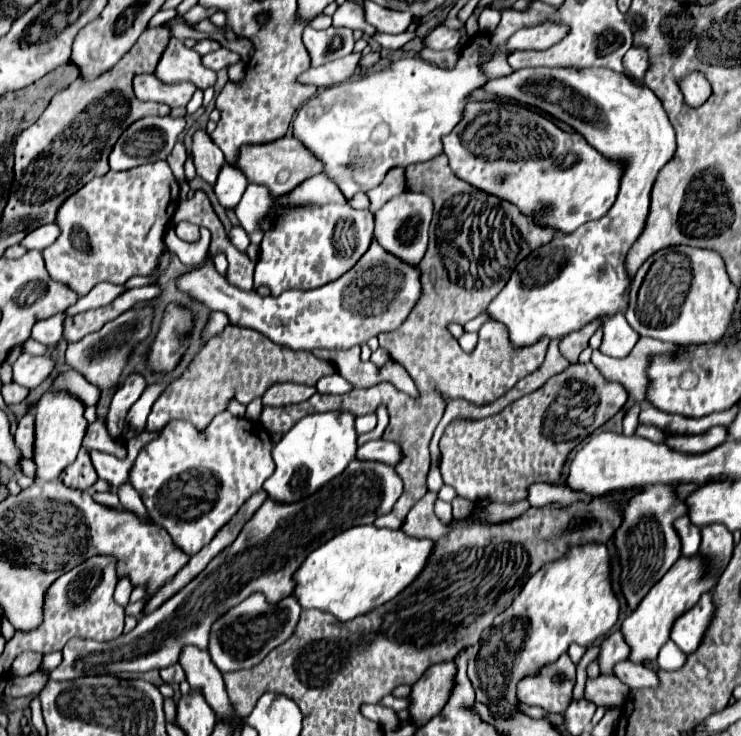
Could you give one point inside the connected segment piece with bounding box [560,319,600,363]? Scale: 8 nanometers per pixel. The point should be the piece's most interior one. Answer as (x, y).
(571, 346)

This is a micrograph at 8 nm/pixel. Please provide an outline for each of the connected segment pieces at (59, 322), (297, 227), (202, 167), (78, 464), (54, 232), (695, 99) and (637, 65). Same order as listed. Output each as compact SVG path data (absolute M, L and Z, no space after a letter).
M56 313L48 319L40 319L34 323L30 337L42 345L56 345L64 335L64 321L66 313Z
M286 205L276 207L272 229L264 233L254 273L254 287L266 285L272 295L286 289L310 291L348 273L372 243L374 215L348 205Z
M206 131L194 133L194 145L192 145L192 161L196 167L196 173L210 185L216 183L216 177L224 165L224 155L220 155L220 147L208 139Z
M82 447L78 459L60 473L60 481L72 489L90 489L97 479L97 473L90 461L90 451L86 447Z
M48 223L48 225L38 227L36 231L28 233L28 235L24 237L22 245L24 245L26 249L38 249L38 251L42 251L42 249L50 247L50 245L58 239L58 235L60 235L60 227L58 227L56 223Z
M694 71L692 75L682 77L680 91L682 91L682 95L690 107L700 107L710 95L710 83L702 73Z
M642 45L630 47L630 51L623 57L623 65L632 73L636 75L636 79L644 79L644 73L648 71L650 63L648 63L648 51Z

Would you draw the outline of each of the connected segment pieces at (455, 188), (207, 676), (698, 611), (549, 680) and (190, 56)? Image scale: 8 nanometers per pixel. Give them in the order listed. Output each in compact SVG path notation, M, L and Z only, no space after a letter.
M438 155L428 163L410 165L404 171L404 179L406 179L406 191L420 191L432 197L434 221L438 219L438 213L442 211L446 199L452 199L456 193L472 191L464 181L452 175L446 155Z
M184 645L178 663L186 673L190 687L204 687L204 697L208 699L208 705L216 711L216 715L232 711L232 705L224 691L222 673L216 665L212 665L212 659L206 655L206 651L192 645Z
M708 593L704 595L704 599L700 599L700 603L696 603L696 607L692 607L690 611L676 619L676 623L672 625L670 639L678 645L680 651L692 653L700 645L700 635L704 635L704 631L708 629L710 619L712 619L712 595Z
M568 653L544 665L536 675L524 677L516 685L516 697L524 705L542 707L550 715L562 715L572 701L576 667Z
M172 37L172 43L168 45L168 51L164 51L154 75L168 84L188 81L202 91L214 87L216 83L216 73L208 71L202 65L200 55L194 49L188 49L176 37Z

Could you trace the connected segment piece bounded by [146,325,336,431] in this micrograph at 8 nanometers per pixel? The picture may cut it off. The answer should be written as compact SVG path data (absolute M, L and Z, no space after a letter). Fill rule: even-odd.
M228 325L218 337L212 337L206 343L206 347L196 355L196 359L184 371L184 375L162 391L162 395L156 399L152 407L146 431L162 429L172 419L190 419L198 431L204 431L208 423L214 419L214 415L228 409L230 401L248 405L252 399L262 397L270 385L316 385L320 377L332 373L336 373L336 369L332 369L332 363L316 359L308 351L288 351L288 347L280 347L270 339L264 339L264 335L260 335L258 331ZM224 357L228 357L234 365L234 373L224 373Z

